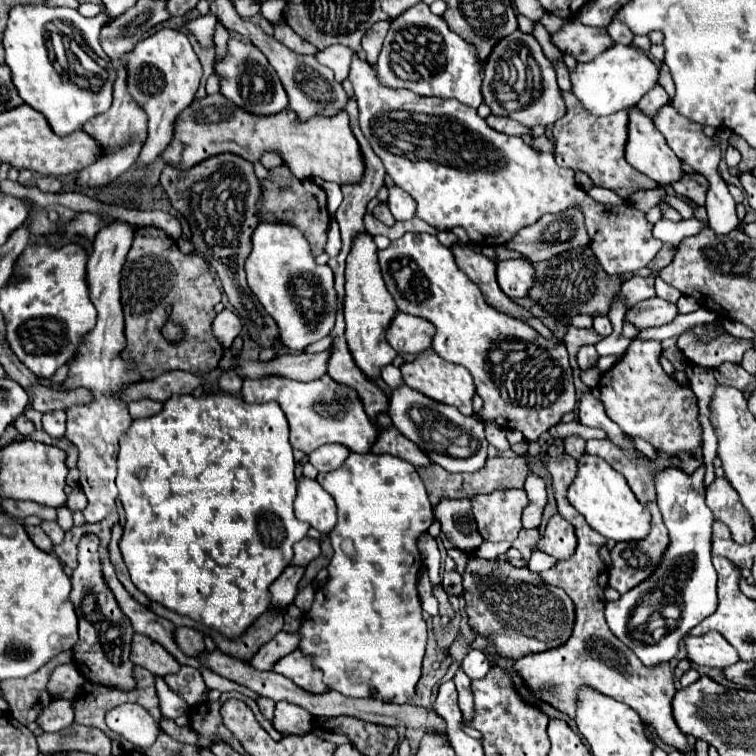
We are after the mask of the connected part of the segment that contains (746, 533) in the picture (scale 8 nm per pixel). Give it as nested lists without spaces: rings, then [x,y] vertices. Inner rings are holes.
[[[715,478],[707,488],[707,506],[711,508],[715,520],[723,522],[737,544],[749,544],[755,540],[753,536],[753,520],[749,520],[749,512],[741,504],[737,492],[725,478]]]

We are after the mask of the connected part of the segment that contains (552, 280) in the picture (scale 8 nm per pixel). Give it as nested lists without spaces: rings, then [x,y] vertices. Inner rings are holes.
[[[589,246],[571,248],[569,252],[563,252],[561,256],[553,256],[549,260],[543,260],[539,264],[529,262],[535,270],[535,282],[529,290],[529,298],[535,306],[545,310],[553,318],[569,320],[579,314],[599,316],[609,312],[611,298],[621,288],[621,276],[609,276],[601,264],[597,264],[597,256]]]

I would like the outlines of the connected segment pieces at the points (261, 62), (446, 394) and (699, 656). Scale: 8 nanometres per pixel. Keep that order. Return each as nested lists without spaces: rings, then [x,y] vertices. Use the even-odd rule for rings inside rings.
[[[231,38],[227,44],[227,56],[215,64],[215,72],[221,76],[221,94],[225,98],[229,98],[233,104],[237,104],[239,108],[245,108],[247,112],[253,112],[257,116],[271,116],[271,114],[277,114],[287,108],[287,94],[281,86],[277,72],[271,68],[271,64],[263,56],[263,52],[259,48],[255,48],[253,44]],[[251,66],[261,66],[263,74],[251,72]],[[245,76],[251,82],[249,86],[243,84]],[[257,80],[259,80],[259,84],[257,84]]]
[[[427,348],[425,352],[417,354],[413,362],[405,362],[401,366],[403,372],[403,382],[419,392],[423,392],[425,396],[443,402],[443,404],[453,404],[455,408],[459,408],[465,416],[473,414],[473,406],[471,406],[471,396],[475,392],[475,384],[473,384],[473,376],[469,374],[467,368],[441,360],[441,356],[437,356],[437,352],[433,352],[433,348]]]
[[[707,632],[703,636],[687,634],[683,642],[687,658],[697,666],[727,668],[739,660],[735,648],[719,632]]]

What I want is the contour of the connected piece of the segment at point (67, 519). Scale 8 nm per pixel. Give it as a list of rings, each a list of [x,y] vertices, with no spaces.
[[[59,506],[55,508],[57,510],[57,524],[63,528],[63,530],[69,530],[73,526],[73,518],[71,518],[71,512],[67,510],[67,506]]]

